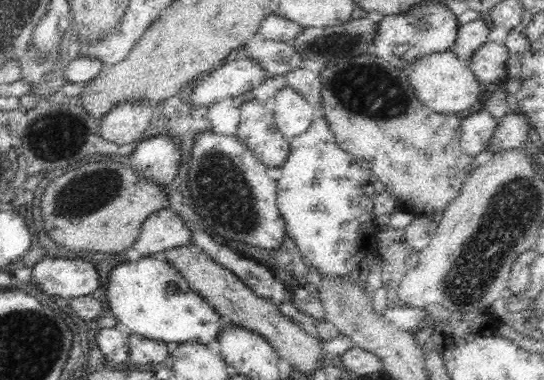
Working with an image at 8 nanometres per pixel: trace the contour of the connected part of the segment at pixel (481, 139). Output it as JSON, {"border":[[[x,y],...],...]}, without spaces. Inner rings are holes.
{"border":[[[487,108],[479,109],[461,120],[460,147],[469,156],[484,159],[498,121]]]}

